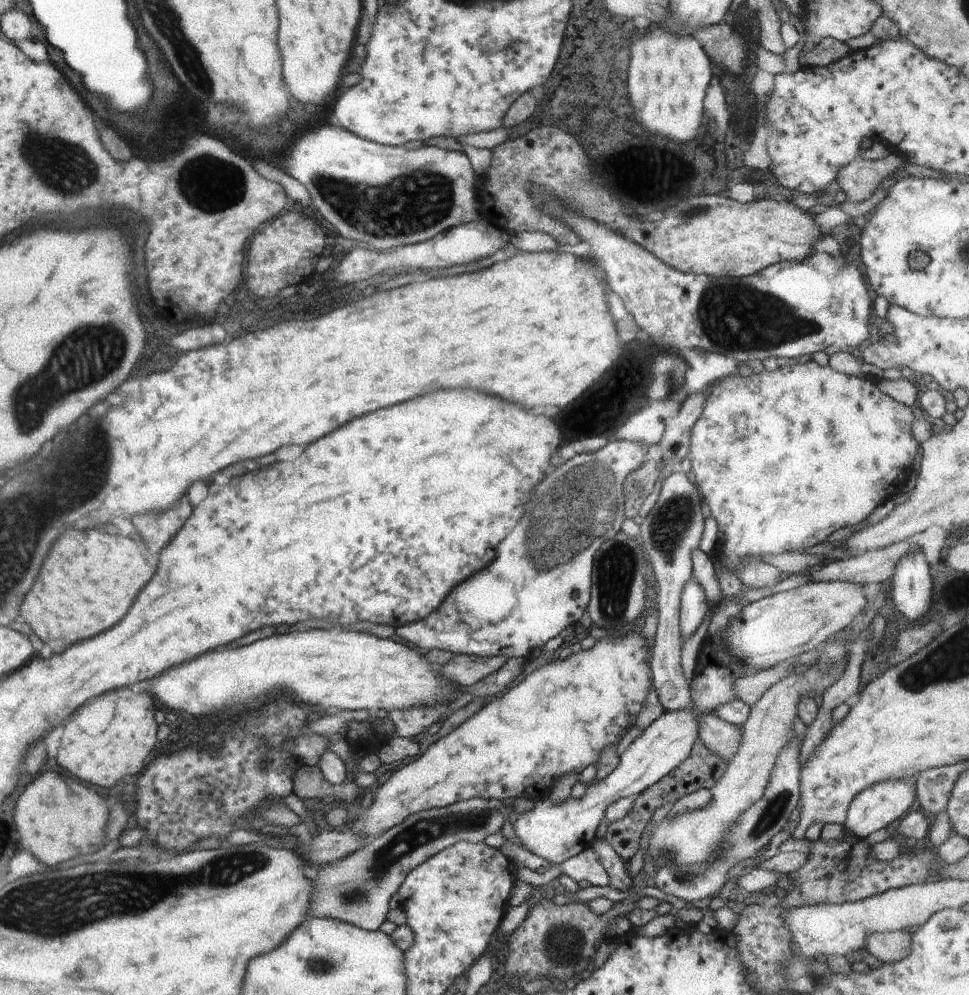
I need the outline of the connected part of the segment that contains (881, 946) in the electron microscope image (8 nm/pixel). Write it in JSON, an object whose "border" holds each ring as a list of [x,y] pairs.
{"border":[[[908,931],[874,933],[867,938],[866,951],[883,963],[897,963],[911,951],[911,934]]]}

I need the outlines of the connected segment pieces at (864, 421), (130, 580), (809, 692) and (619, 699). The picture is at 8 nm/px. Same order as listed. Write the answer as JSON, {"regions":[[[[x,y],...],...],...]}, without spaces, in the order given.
{"regions":[[[[813,360],[803,364],[785,365],[773,370],[772,374],[768,374],[766,370],[758,376],[752,374],[749,377],[742,377],[736,373],[712,384],[702,414],[691,428],[689,451],[695,484],[703,496],[704,504],[710,506],[711,516],[722,532],[722,537],[719,538],[719,542],[722,543],[719,564],[735,574],[749,562],[764,562],[770,555],[806,550],[810,546],[826,541],[832,532],[860,523],[876,510],[877,506],[901,494],[909,475],[913,473],[912,463],[918,452],[918,443],[911,433],[914,419],[916,418],[911,407],[880,392],[876,380],[866,376],[861,378],[855,375],[844,376],[844,373],[835,371],[829,365],[821,366]]],[[[66,528],[60,540],[52,544],[44,572],[36,580],[36,588],[24,598],[22,618],[34,634],[60,654],[74,642],[92,638],[114,626],[128,610],[130,600],[154,574],[154,568],[142,556],[138,544],[126,536],[114,536],[100,530]]],[[[848,658],[841,663],[832,663],[827,671],[815,664],[810,665],[803,674],[791,673],[780,678],[750,707],[749,717],[742,726],[743,739],[740,748],[726,764],[724,774],[710,789],[711,803],[700,810],[682,813],[670,819],[666,817],[653,833],[646,855],[655,862],[656,872],[662,865],[675,870],[686,865],[711,861],[719,844],[725,842],[727,826],[764,794],[776,757],[794,736],[793,722],[797,716],[799,700],[808,697],[819,701],[823,692],[842,676],[847,660]]],[[[636,631],[630,632],[619,639],[597,638],[590,649],[580,649],[566,659],[550,661],[505,693],[489,698],[474,716],[449,735],[439,738],[420,758],[394,772],[375,792],[373,803],[351,829],[361,838],[376,836],[415,812],[471,798],[499,801],[517,797],[543,799],[550,795],[553,783],[558,779],[570,773],[581,773],[589,764],[598,762],[601,752],[614,745],[634,725],[653,685],[649,665],[652,641]]]]}

